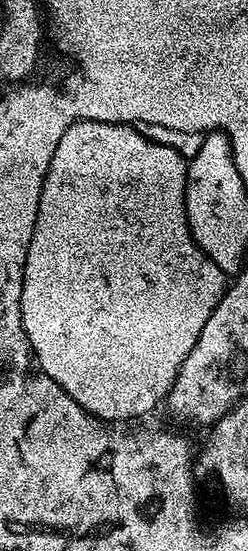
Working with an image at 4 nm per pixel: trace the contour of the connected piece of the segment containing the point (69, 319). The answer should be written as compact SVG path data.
M75 121L70 127L66 127L66 135L62 135L62 139L58 139L58 147L54 151L54 159L50 159L50 171L46 171L46 179L42 183L42 195L38 199L38 219L34 223L34 235L28 244L28 254L26 255L26 267L24 268L24 282L22 283L22 327L24 328L24 339L27 348L32 348L32 353L36 356L36 361L40 364L39 372L45 377L54 379L54 383L58 383L58 387L62 387L62 391L66 391L66 395L70 395L79 403L80 406L88 413L94 414L102 421L109 423L132 423L135 417L144 417L156 404L163 402L167 398L169 391L176 385L176 376L182 367L182 363L186 363L186 355L190 355L190 351L194 347L194 343L198 343L198 335L202 335L202 327L206 327L206 319L196 317L190 311L196 309L186 309L186 295L182 295L180 299L180 289L176 285L176 277L172 277L172 245L176 239L170 239L170 231L176 231L176 219L180 219L182 215L187 215L186 195L187 189L187 171L188 161L186 157L179 153L172 145L163 145L160 141L151 141L146 134L140 133L139 128L131 125L119 125L118 123L106 123L105 121Z

